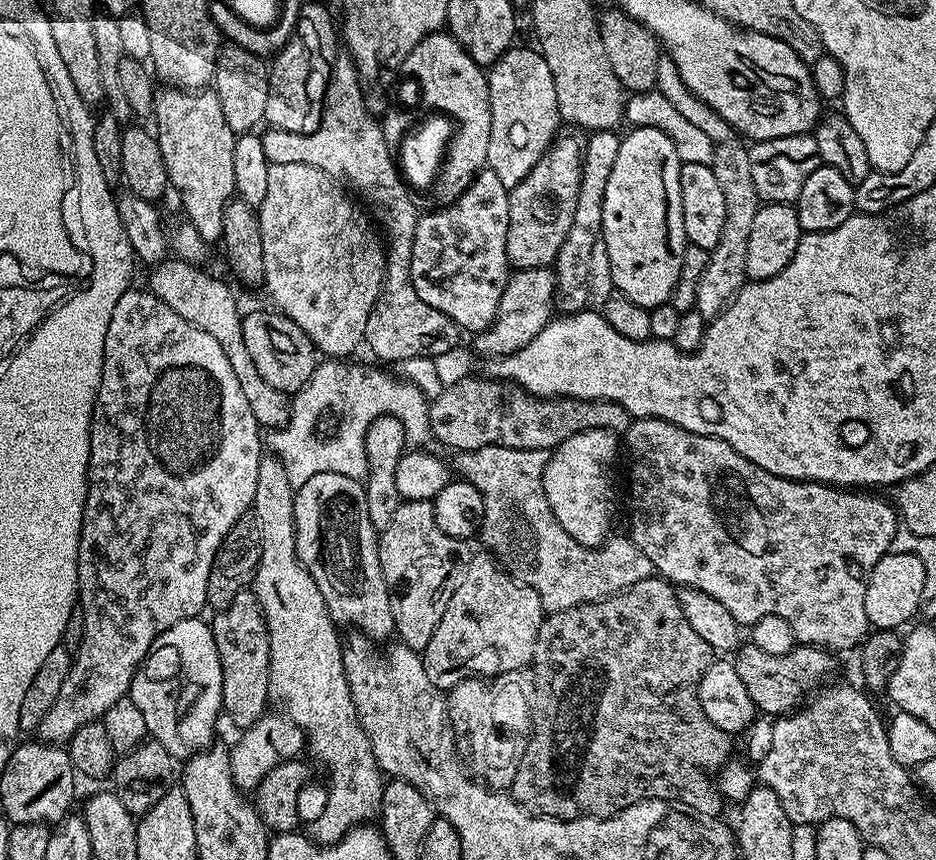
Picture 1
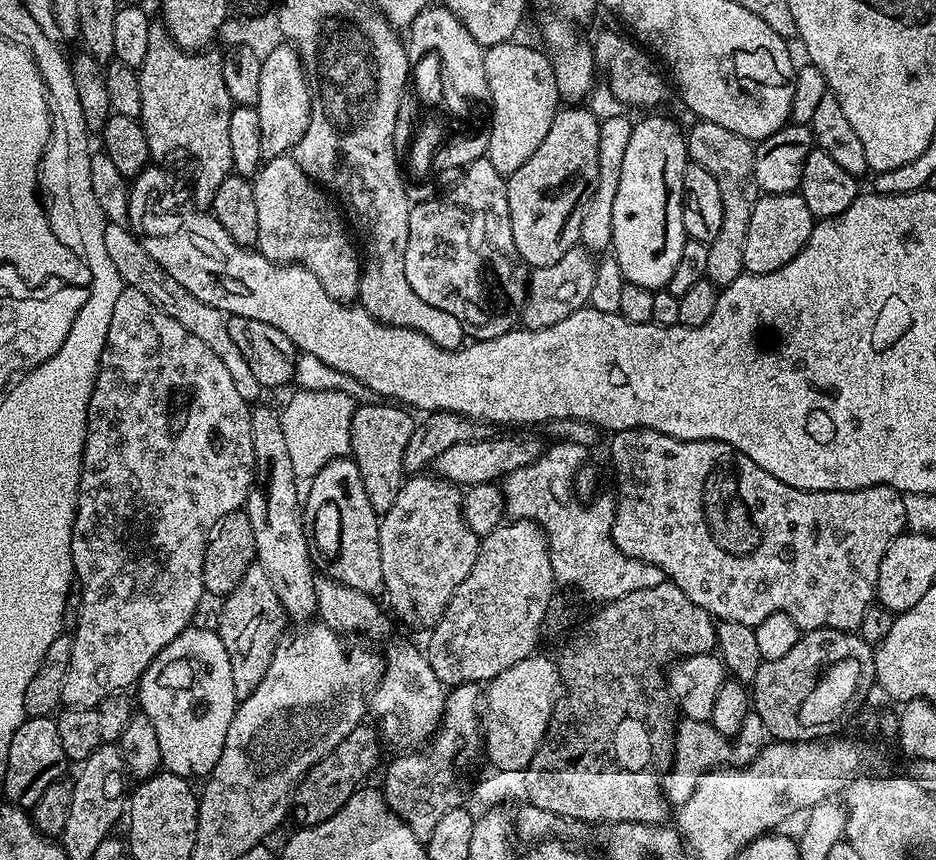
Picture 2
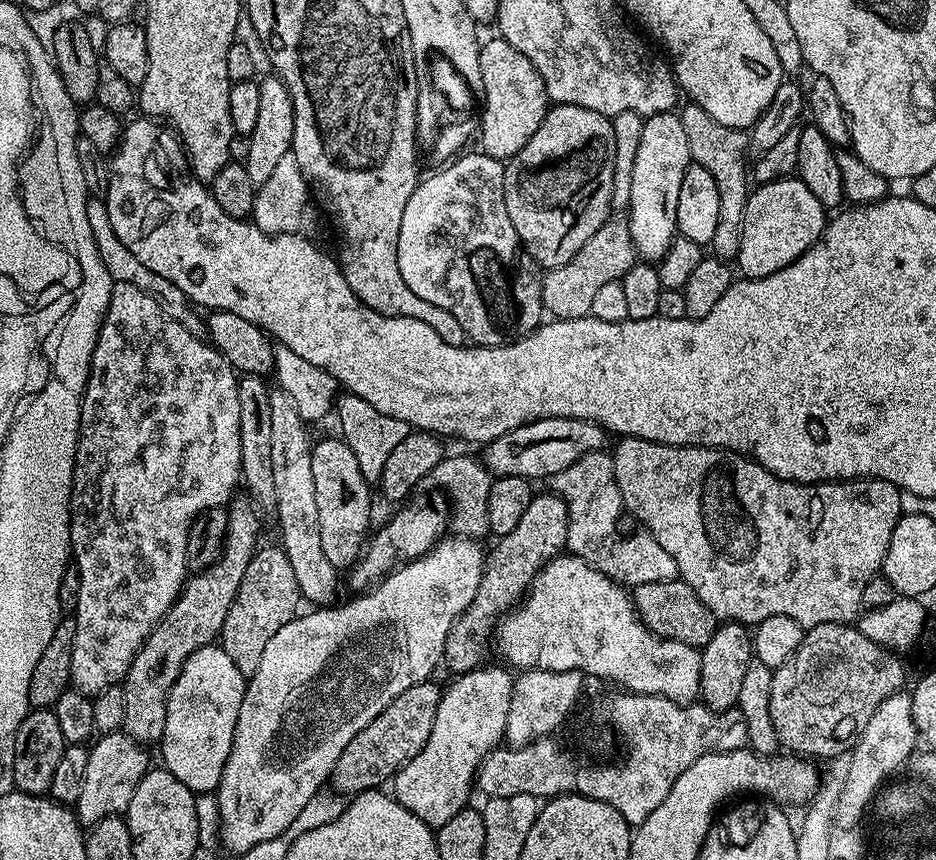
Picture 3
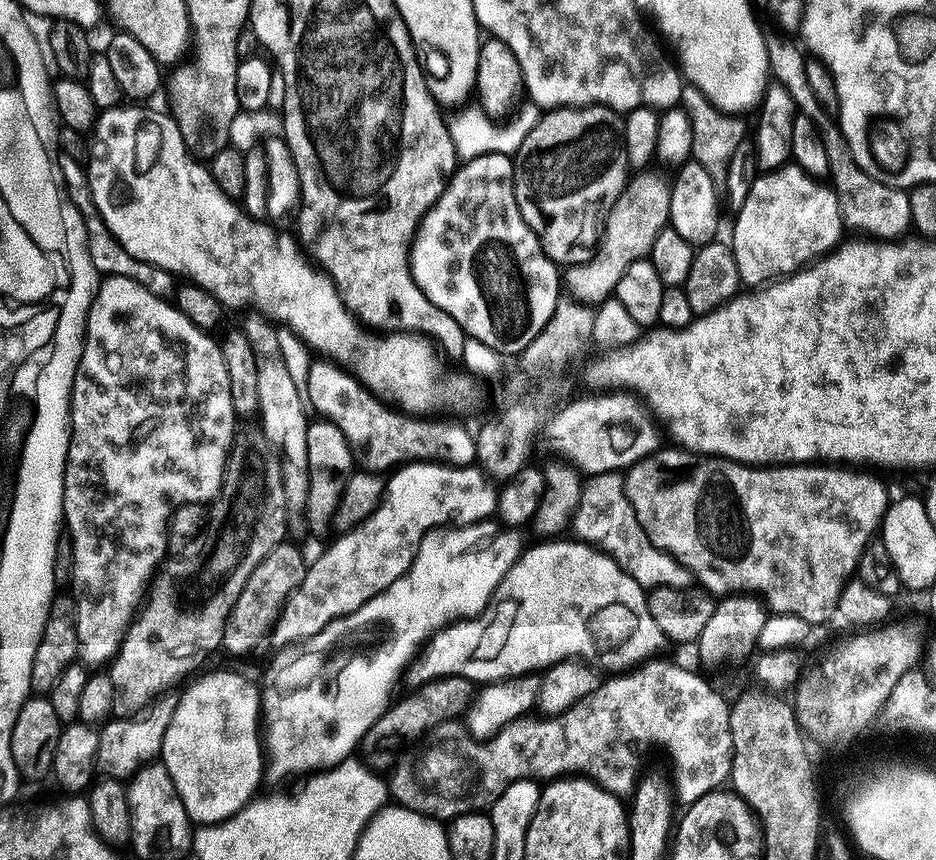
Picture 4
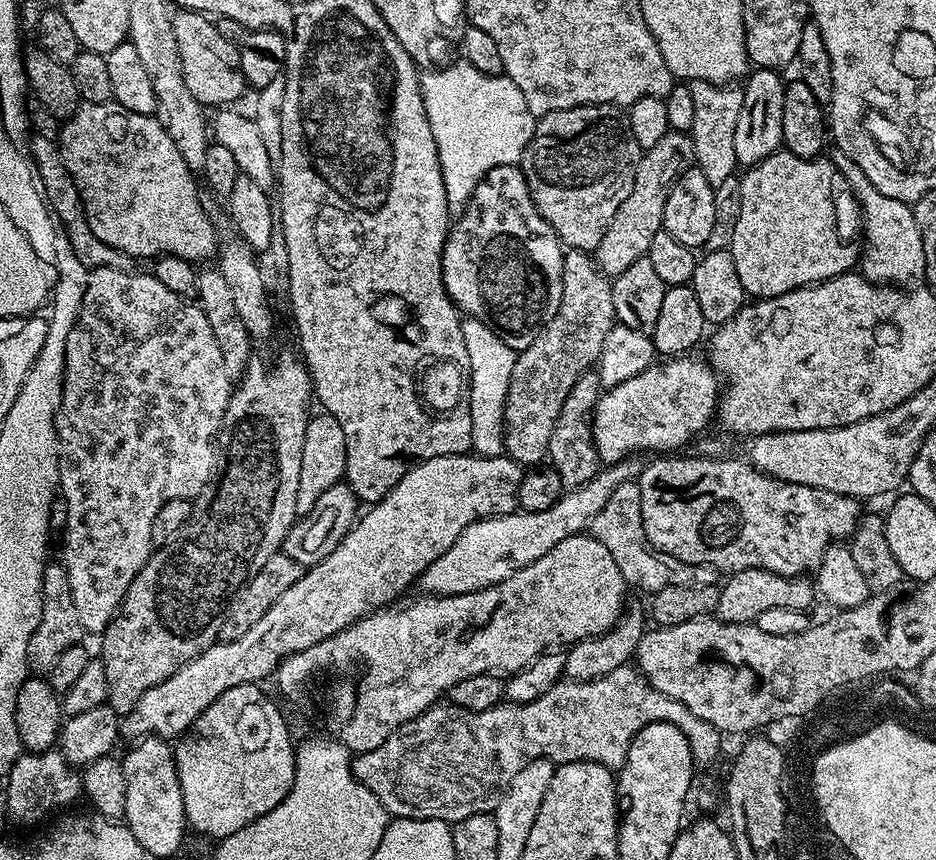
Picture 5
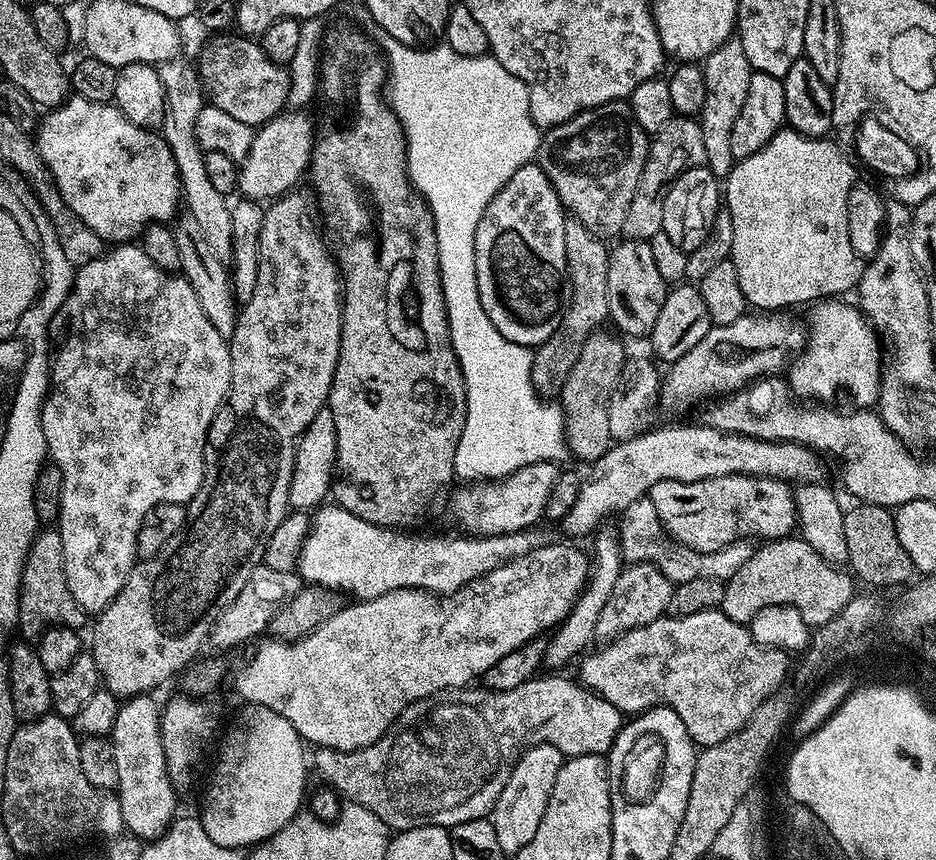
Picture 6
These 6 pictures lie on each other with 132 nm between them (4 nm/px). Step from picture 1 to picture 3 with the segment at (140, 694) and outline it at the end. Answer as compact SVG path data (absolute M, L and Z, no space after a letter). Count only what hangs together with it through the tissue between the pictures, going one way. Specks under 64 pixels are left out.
M213 642L203 644L186 658L174 686L168 691L162 764L191 792L212 794L219 786L234 742L245 687L246 677L230 662L230 654Z

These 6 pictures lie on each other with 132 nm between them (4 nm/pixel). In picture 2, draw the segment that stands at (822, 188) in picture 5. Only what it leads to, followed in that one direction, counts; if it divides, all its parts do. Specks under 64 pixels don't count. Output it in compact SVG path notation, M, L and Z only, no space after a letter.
M783 192L777 196L771 194L761 195L759 202L754 206L754 214L750 214L750 230L746 230L746 254L744 255L744 267L749 273L773 272L786 262L790 262L804 248L804 244L810 238L814 217L810 206L796 192Z

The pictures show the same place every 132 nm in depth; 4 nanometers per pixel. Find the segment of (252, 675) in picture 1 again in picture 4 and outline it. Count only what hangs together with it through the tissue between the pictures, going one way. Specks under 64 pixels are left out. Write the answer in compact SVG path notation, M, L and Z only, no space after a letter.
M291 543L274 546L274 550L270 550L258 566L254 566L254 574L246 578L246 586L242 586L242 594L238 594L238 602L234 602L234 610L230 610L224 627L223 651L228 651L232 656L244 656L254 651L267 636L269 639L273 635L284 604L302 582L306 571L306 559Z

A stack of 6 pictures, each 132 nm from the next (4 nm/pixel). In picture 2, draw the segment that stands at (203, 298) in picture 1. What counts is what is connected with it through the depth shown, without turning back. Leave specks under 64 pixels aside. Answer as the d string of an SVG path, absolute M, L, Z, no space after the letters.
M109 223L106 226L106 250L109 251L114 267L118 269L118 274L123 278L125 285L146 294L146 298L150 298L152 304L158 305L166 315L174 318L178 326L186 326L186 330L190 330L194 338L202 338L202 342L206 342L210 350L218 354L218 362L226 366L230 378L234 378L234 390L238 390L238 394L242 394L244 400L259 401L262 395L260 383L258 378L254 378L254 370L250 370L248 360L242 358L242 350L238 350L238 346L234 346L233 340L230 339L228 316L214 306L202 302L202 298L194 298L190 290L178 286L178 282L174 282L174 278L170 278L170 274L166 274L166 270L162 270L162 266L158 266L154 258L150 258L143 243L137 237L135 240L128 231L129 229L122 225Z

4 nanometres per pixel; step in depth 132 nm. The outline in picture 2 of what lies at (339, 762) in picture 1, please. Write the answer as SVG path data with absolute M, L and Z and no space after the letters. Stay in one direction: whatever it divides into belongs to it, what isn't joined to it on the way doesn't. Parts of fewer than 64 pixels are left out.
M257 403L250 411L256 471L252 489L248 492L246 511L250 518L250 526L254 526L259 567L263 568L266 578L270 578L270 586L274 588L274 594L284 607L285 617L289 621L308 622L317 615L316 581L314 564L308 554L310 540L302 519L302 496L301 493L296 493L298 481L294 474L294 466L290 466L290 450L286 450L280 412L264 403Z

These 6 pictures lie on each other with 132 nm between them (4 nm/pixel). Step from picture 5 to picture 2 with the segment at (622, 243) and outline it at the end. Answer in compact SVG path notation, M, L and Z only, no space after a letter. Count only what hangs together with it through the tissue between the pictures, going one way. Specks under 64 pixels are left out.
M583 247L571 248L558 262L533 271L526 280L526 295L522 309L525 329L549 328L562 318L570 318L578 309L585 307L590 298L590 286L594 286L597 261Z

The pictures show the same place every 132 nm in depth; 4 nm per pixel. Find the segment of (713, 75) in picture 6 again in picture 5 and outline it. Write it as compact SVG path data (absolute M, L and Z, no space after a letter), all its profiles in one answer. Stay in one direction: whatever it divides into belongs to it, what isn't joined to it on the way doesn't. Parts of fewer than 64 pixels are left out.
M709 80L691 81L688 89L694 98L694 122L690 129L691 155L696 156L695 167L700 168L702 174L706 174L715 189L722 186L726 178L733 176L738 168L734 154L734 130L738 130L738 114L742 114L744 90L740 86L715 84Z

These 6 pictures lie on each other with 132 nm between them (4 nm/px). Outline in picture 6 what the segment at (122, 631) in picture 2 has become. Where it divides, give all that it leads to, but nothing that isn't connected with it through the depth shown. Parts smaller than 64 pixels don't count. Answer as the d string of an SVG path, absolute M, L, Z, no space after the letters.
M124 242L113 248L116 249L113 252L112 249L105 251L99 260L91 260L89 264L79 265L75 269L72 292L62 309L62 320L68 323L68 337L51 357L48 396L42 406L42 434L46 438L48 456L51 463L62 472L58 531L62 538L66 586L70 586L74 602L82 606L85 614L104 612L106 606L114 602L118 590L126 586L126 578L138 563L136 539L142 518L146 518L146 514L150 514L150 510L162 502L187 505L188 500L199 494L204 484L204 447L208 444L208 427L215 422L220 407L225 407L228 391L232 388L228 340L225 333L215 328L210 318L206 318L198 302L198 294L194 294L194 286L190 286L183 274L167 272L154 266L154 262L146 258L143 247L135 243Z

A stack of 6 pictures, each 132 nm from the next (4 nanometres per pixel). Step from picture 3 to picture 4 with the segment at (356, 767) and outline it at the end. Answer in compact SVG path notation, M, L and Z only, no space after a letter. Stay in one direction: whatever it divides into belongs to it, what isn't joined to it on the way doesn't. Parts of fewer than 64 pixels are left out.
M439 676L438 679L429 680L427 684L409 693L409 696L404 696L401 700L399 697L389 706L382 718L378 718L378 722L374 722L374 726L370 726L370 730L364 735L362 759L369 768L391 769L397 757L407 749L404 748L407 744L415 745L421 737L444 720L463 717L474 699L474 684L461 676Z

